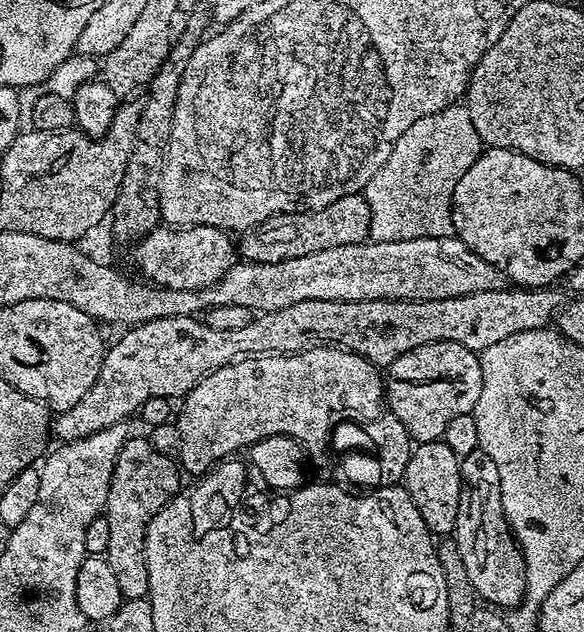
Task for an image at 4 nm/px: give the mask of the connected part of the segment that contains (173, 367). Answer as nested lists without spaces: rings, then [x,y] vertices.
[[[497,287],[490,291],[478,291],[474,295],[429,301],[306,299],[302,303],[282,307],[282,311],[257,313],[250,323],[246,323],[246,327],[234,327],[230,331],[211,329],[209,325],[204,324],[203,320],[195,316],[150,319],[141,325],[125,328],[121,332],[124,334],[113,345],[111,342],[107,346],[102,367],[98,371],[98,379],[94,379],[94,387],[90,387],[90,391],[86,391],[86,395],[82,395],[82,399],[74,403],[74,407],[70,407],[70,411],[59,414],[55,418],[54,437],[60,443],[86,439],[86,435],[94,435],[111,425],[127,422],[127,417],[131,413],[133,416],[142,407],[142,403],[146,403],[146,399],[151,397],[183,399],[206,375],[218,371],[218,367],[226,367],[231,361],[239,361],[242,357],[299,353],[309,343],[315,343],[345,349],[350,353],[356,353],[371,365],[387,367],[394,363],[394,359],[398,359],[398,355],[406,355],[406,351],[414,347],[422,347],[426,343],[449,341],[462,343],[462,347],[479,351],[498,343],[498,339],[507,339],[509,335],[518,335],[522,331],[547,329],[566,304],[566,297],[558,293],[558,289],[554,287],[507,288]]]

